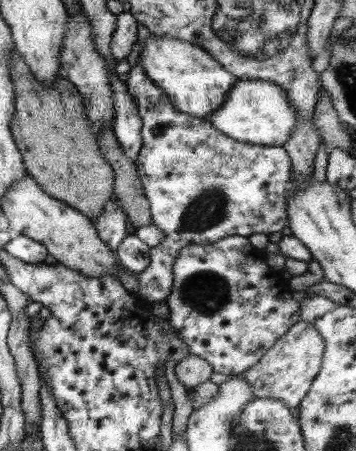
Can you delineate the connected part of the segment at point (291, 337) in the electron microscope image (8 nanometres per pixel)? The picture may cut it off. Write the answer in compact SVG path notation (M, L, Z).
M299 320L292 325L273 347L262 354L261 359L240 376L251 384L257 398L269 398L284 401L291 407L298 406L310 392L315 376L321 371L326 343L317 328L309 322Z

